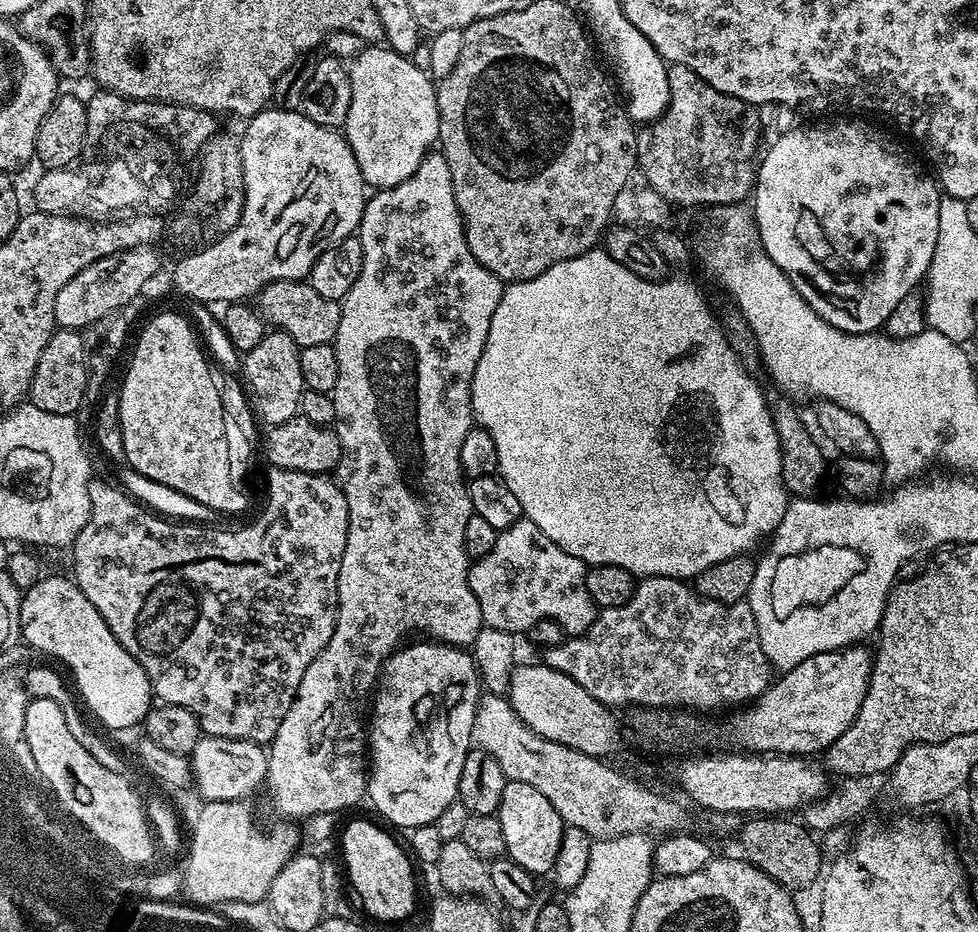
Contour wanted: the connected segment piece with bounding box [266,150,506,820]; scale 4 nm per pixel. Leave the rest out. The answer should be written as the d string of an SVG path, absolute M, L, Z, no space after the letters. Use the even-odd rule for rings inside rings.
M439 150L429 151L428 155L424 157L422 163L418 166L418 170L414 170L414 174L410 174L410 178L406 178L406 182L402 182L393 188L379 189L375 194L367 197L364 205L364 213L360 219L360 226L358 235L362 242L362 270L358 274L358 282L354 282L354 286L350 286L350 290L345 294L344 299L340 301L340 321L338 322L338 334L334 341L334 347L338 354L338 382L331 392L331 398L334 402L334 410L336 411L336 423L334 431L340 438L340 467L338 483L344 490L344 497L346 498L346 506L348 507L348 533L346 534L346 550L342 554L342 566L338 574L338 598L336 599L336 629L334 634L330 634L330 642L326 642L326 646L322 650L322 654L318 658L314 658L314 662L310 662L310 666L306 666L306 674L302 674L302 682L298 682L298 690L294 694L294 702L290 706L290 710L286 710L286 718L282 718L282 726L278 726L278 734L274 734L270 747L267 749L268 754L268 775L266 777L266 789L268 788L268 800L272 803L272 808L280 816L289 816L290 819L296 820L299 818L307 818L312 815L326 814L333 812L340 814L343 808L352 808L361 799L365 799L368 791L368 774L369 769L366 767L366 728L360 723L365 723L366 709L370 704L370 693L375 689L379 678L380 670L385 660L405 643L404 635L407 632L425 632L425 637L431 638L433 641L442 644L451 644L453 648L467 649L472 646L475 639L478 638L480 628L485 626L482 618L482 610L478 610L478 598L474 598L474 590L470 590L468 585L468 569L470 561L466 550L464 549L464 534L466 522L473 516L472 503L470 502L470 494L468 493L468 480L464 474L464 467L460 461L462 454L462 438L466 438L466 434L474 427L474 417L472 414L472 379L474 378L474 370L478 366L478 362L482 358L482 350L488 345L488 335L490 334L490 318L494 318L494 314L498 310L498 302L504 297L504 290L506 287L505 281L499 280L493 272L486 270L486 266L482 266L482 262L478 262L478 258L474 258L474 254L470 254L470 246L466 242L466 234L464 233L464 220L460 216L460 211L456 205L454 198L454 186L450 178L450 166L446 166L446 158L443 152Z

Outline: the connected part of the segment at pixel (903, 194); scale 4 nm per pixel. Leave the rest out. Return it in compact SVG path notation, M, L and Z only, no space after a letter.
M832 120L829 124L792 128L782 133L766 152L767 148L756 169L754 199L750 204L764 252L784 271L786 278L790 278L794 290L806 298L810 310L826 318L830 326L838 326L838 330L843 332L874 332L883 329L886 318L890 318L890 310L894 310L902 298L913 295L915 288L912 287L928 275L928 267L934 258L934 242L938 242L938 202L942 192L937 181L927 171L920 172L915 158L894 137L887 136L882 129L864 120Z

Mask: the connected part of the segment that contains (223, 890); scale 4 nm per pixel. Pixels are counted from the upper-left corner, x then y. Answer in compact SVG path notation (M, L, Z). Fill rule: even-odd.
M239 800L207 802L197 814L182 864L185 901L196 906L223 906L230 900L254 903L267 897L271 883L297 851L296 843L302 836L292 828L276 828L269 836L263 836L256 829L248 806Z

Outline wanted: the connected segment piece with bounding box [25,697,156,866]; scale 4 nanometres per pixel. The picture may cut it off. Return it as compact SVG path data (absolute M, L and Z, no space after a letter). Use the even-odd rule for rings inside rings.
M46 697L29 699L25 710L25 738L40 771L39 779L48 783L47 791L51 795L68 804L69 810L76 812L76 817L84 820L100 840L108 840L120 852L122 862L135 866L139 860L148 860L148 852L156 844L139 794L132 789L127 775L106 770L75 740L58 702Z

